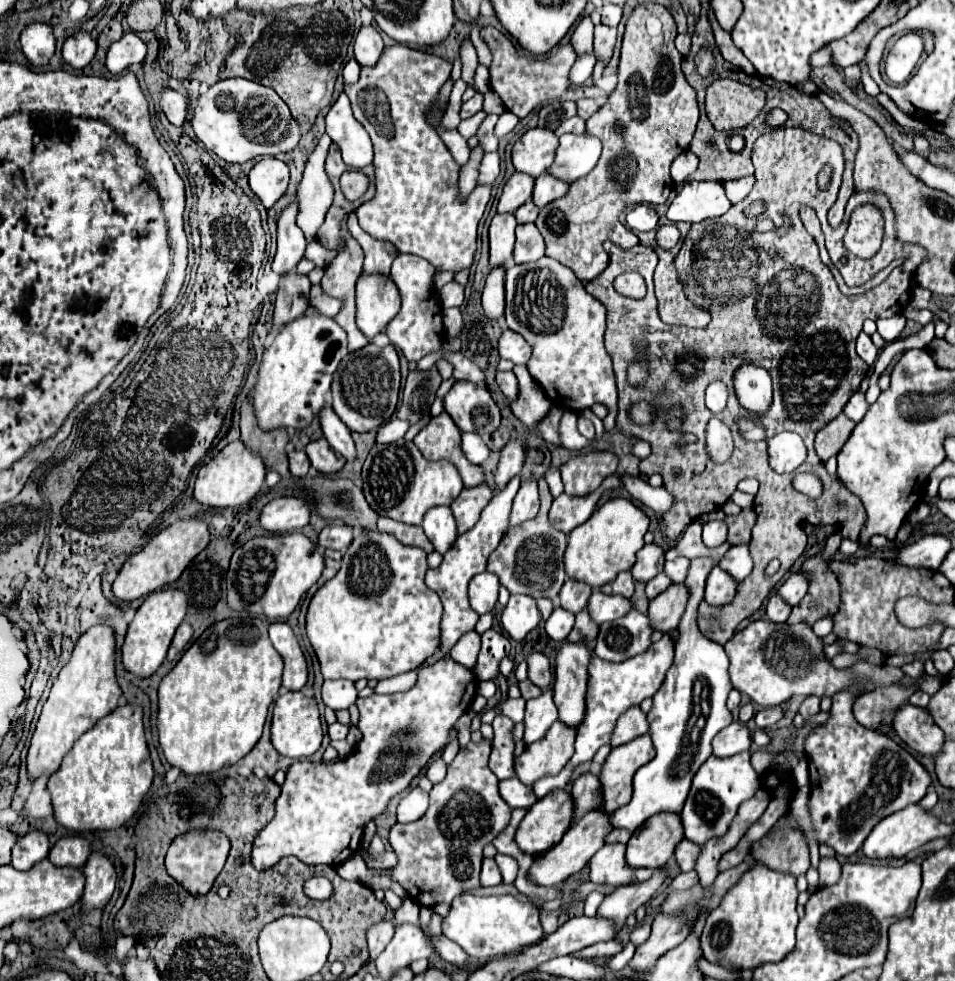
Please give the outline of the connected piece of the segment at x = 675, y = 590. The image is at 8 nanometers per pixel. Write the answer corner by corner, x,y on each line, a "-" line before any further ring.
671,584
665,592
661,592
657,598
649,604
649,618
655,630
669,632
677,628
689,600
689,590
683,588
683,584

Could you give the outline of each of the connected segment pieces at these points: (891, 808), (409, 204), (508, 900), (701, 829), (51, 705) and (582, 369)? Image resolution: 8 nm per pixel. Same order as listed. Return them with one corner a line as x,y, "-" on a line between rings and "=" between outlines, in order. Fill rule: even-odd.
857,684
855,688
837,692
829,720
813,728
803,744
811,776
807,806
813,834
817,844
831,846
839,856
855,854
877,822
909,804
917,804
931,784
927,770
909,752
901,750
893,738
865,728
855,720
851,706
859,692
=
395,44
383,50
375,66
363,66
361,76
355,84
345,86
345,94
351,100
353,114
367,130
373,140
373,168
375,168
375,196
363,202
355,214
365,232
373,238
391,242
401,254
415,254
425,258
435,270
461,272
469,270
477,250
477,226
491,198
491,186
477,186
467,202
459,200
459,166
455,164
451,152
439,138
433,122
429,120
431,110
439,98
439,90
451,74
451,64
435,54
421,52
403,44
=
513,894
457,896
451,904
451,912
443,918
443,934
477,960
501,958
505,954
523,952
531,944
539,944
545,936
543,926
539,922
539,908
531,902
519,900
=
739,752
735,756
729,758
715,758
711,756
695,774
693,778
693,786
689,792
689,798
685,802
685,808
681,812
681,820
683,820
683,828
685,828
685,838
695,842
695,844
705,844
711,838
721,838
727,834
737,808
749,800
759,784
759,776
753,770
751,762
749,762
751,754
749,752
=
93,626
79,640
71,660
61,668
51,686
49,698
43,704
37,728
27,754
27,776
35,782
41,776
51,776
61,766
61,760
73,748
75,740
85,734
97,720
105,718
119,706
121,688
115,680
115,638
109,626
=
547,256
533,264
509,266
505,272
505,298
507,326
531,344
533,356
527,368
547,398
555,406
575,412
595,402
605,404
609,414
603,424
605,432
611,432
617,422
617,386
611,356
603,346
605,306
585,290
571,268

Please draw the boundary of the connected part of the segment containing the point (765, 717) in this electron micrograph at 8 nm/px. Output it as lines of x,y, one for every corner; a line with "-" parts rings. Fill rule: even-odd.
779,704
779,706
775,706
775,708
759,710
759,712
755,714
755,724
757,724
757,728
765,730
765,728
773,726
777,720
781,720
781,718
783,718
785,708
787,708
787,704

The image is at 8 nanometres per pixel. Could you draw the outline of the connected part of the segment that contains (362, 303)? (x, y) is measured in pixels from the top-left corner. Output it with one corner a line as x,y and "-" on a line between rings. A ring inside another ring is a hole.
365,276
357,280
357,326
367,336
383,332
397,316
401,296
389,276

